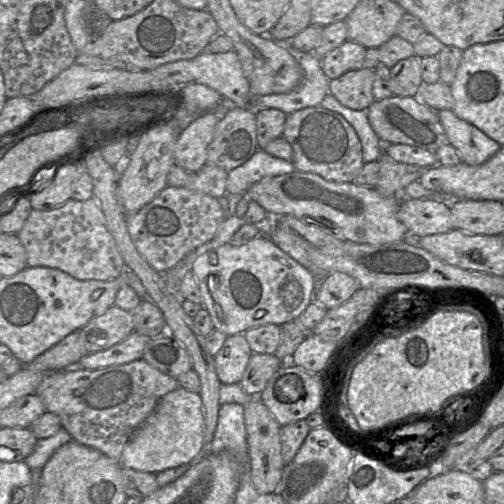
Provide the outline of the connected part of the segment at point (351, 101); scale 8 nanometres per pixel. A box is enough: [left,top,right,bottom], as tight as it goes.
[328,67,375,110]

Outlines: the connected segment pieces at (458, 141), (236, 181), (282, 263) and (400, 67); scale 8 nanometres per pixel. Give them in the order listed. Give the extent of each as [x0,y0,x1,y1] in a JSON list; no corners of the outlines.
[[436,110,502,166],[226,149,295,216],[190,235,315,336],[389,55,422,97]]

